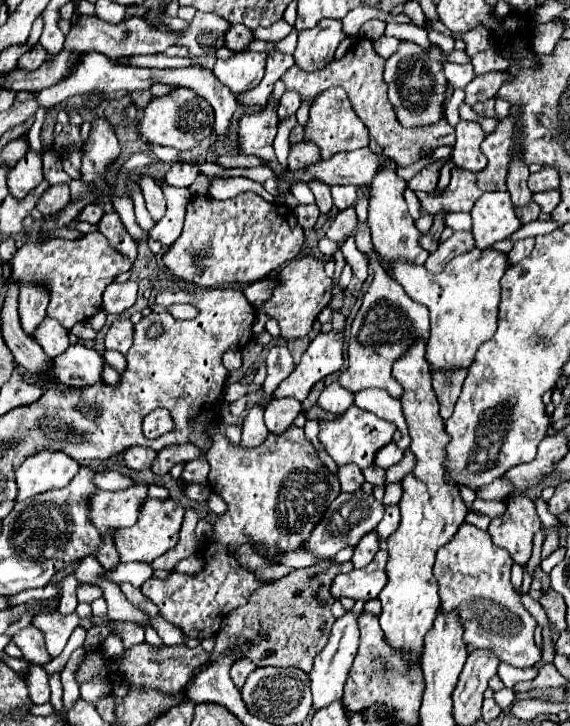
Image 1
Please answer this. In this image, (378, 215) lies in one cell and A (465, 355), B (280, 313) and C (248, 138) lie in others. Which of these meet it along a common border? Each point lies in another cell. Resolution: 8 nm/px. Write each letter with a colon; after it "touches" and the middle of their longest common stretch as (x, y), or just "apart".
A: touches (399, 257)
B: apart
C: apart

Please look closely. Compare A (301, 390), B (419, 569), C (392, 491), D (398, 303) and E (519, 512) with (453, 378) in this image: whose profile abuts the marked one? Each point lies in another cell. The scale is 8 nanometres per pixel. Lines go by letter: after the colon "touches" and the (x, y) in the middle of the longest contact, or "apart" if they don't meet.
A: apart
B: touches (436, 397)
C: apart
D: apart
E: apart

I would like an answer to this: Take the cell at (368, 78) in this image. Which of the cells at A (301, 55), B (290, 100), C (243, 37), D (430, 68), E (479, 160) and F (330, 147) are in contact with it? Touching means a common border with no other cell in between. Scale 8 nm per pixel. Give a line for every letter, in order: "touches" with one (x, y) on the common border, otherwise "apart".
A: touches (313, 70)
B: touches (297, 92)
C: apart
D: touches (394, 111)
E: touches (454, 136)
F: touches (351, 108)

